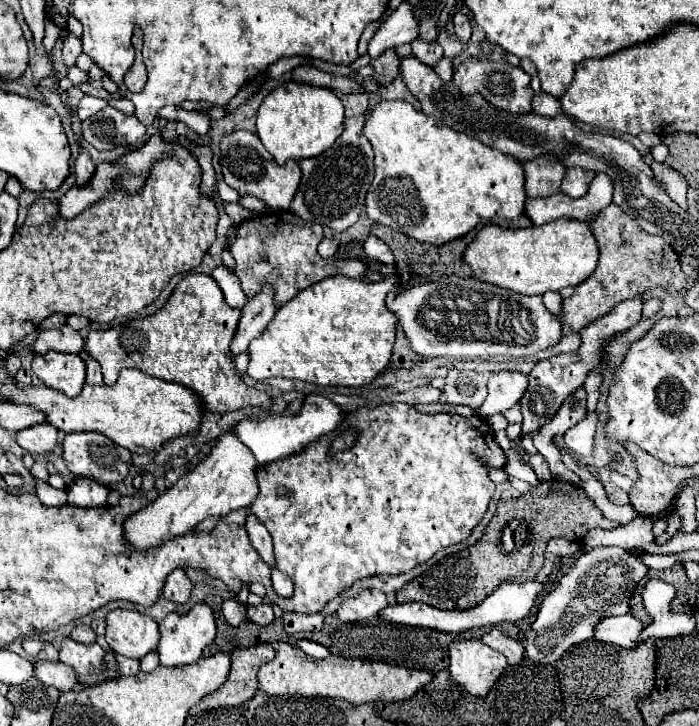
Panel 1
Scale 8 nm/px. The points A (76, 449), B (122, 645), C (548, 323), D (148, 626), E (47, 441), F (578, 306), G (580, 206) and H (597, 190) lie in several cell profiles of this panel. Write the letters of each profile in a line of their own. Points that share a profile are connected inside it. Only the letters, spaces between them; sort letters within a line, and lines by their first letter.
A
B D
C
E
F
G H

